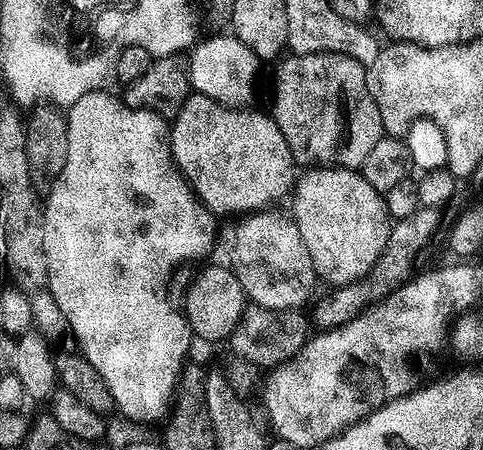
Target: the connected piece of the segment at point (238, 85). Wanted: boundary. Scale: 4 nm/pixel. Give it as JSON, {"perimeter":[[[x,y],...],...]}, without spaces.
{"perimeter":[[[234,34],[226,35],[200,39],[190,49],[191,64],[189,60],[187,74],[194,91],[227,104],[230,108],[242,108],[250,105],[250,100],[255,96],[255,79],[259,76],[261,61],[253,54],[253,50],[249,50],[249,46],[245,46],[245,42],[241,42]]]}

